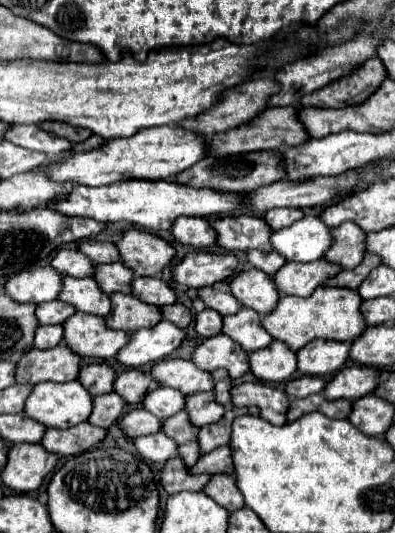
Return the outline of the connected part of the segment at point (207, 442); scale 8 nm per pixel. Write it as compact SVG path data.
M227 408L227 412L225 412L225 416L227 416L227 420L225 420L225 416L219 420L219 422L215 422L215 424L207 424L207 426L201 426L199 428L199 434L197 434L197 442L199 442L199 448L201 448L201 452L211 452L211 450L215 450L215 448L219 448L219 446L225 446L227 444L227 440L229 440L229 434L231 434L231 420L235 418L235 416L243 416L243 414L257 414L259 410L257 408Z

